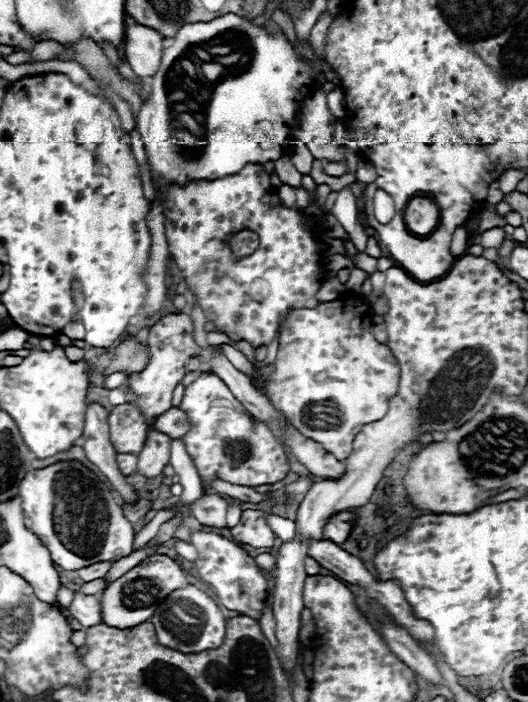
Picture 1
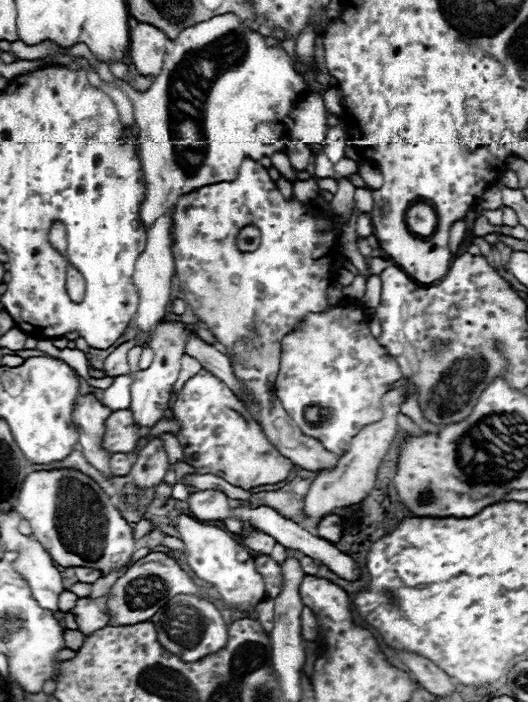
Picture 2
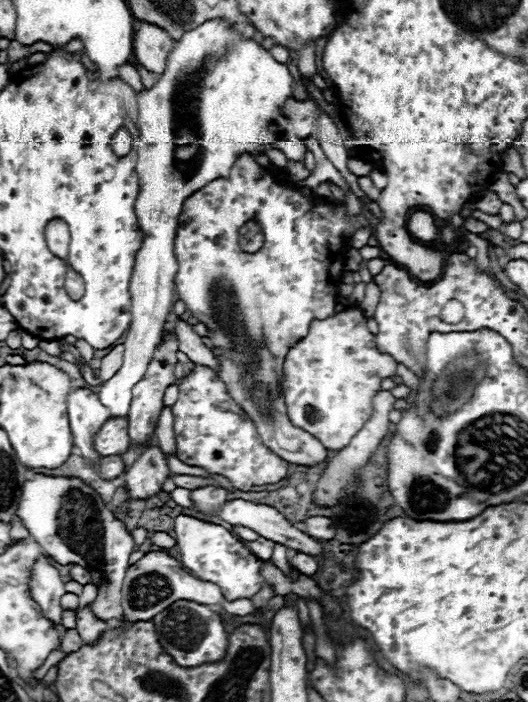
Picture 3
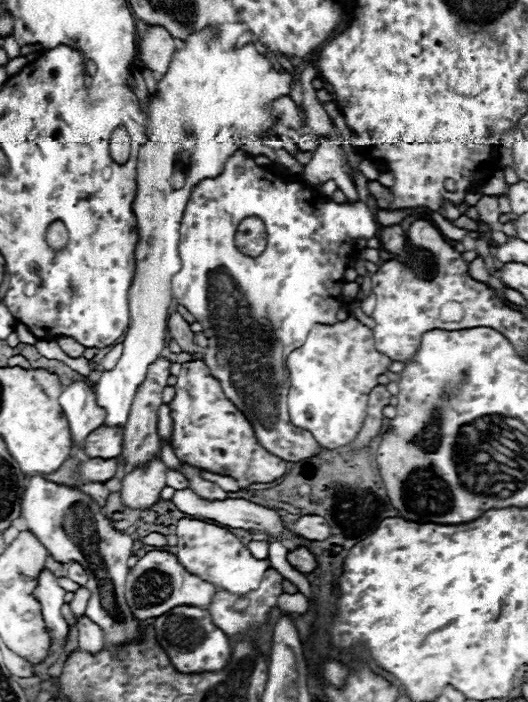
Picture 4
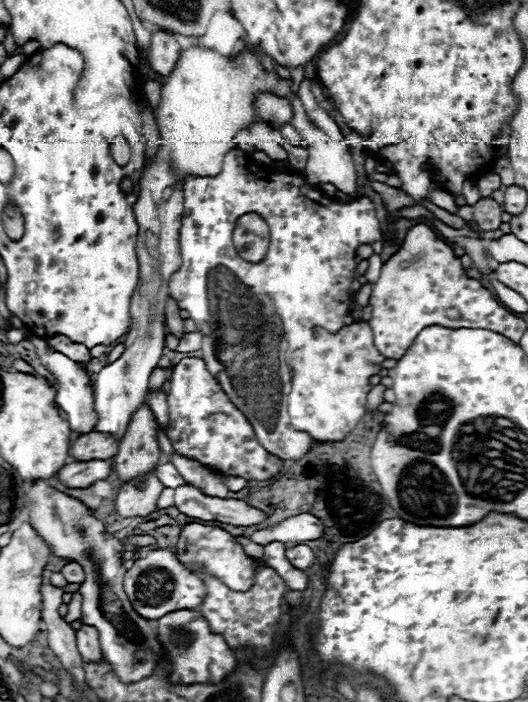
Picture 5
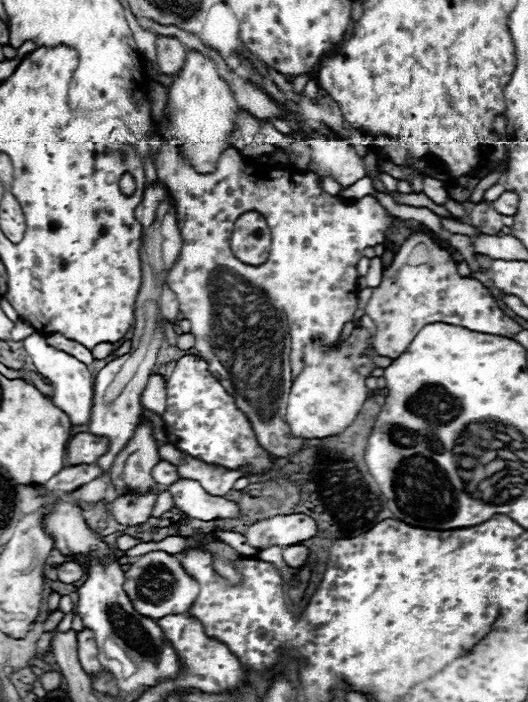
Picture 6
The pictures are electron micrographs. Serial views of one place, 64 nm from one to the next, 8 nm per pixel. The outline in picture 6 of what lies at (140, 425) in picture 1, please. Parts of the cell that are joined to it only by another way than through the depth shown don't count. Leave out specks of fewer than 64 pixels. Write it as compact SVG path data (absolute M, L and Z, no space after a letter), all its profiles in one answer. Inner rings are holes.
M80 432L68 442L66 460L68 460L68 464L96 462L100 456L104 456L108 452L108 448L110 448L108 438L100 438L90 432Z

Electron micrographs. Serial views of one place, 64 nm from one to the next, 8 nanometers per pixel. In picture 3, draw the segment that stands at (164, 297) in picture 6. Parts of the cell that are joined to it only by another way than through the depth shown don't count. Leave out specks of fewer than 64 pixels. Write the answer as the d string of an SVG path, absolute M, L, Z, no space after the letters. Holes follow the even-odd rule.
M178 320L176 326L174 326L178 338L180 338L180 350L196 364L202 364L202 366L208 366L212 370L220 370L220 358L208 348L204 346L202 338L192 330L190 324Z

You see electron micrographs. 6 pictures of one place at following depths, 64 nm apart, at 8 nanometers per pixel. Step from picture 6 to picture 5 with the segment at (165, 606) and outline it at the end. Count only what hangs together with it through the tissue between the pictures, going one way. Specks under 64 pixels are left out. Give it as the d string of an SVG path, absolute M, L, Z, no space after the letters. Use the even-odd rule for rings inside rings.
M150 550L144 558L138 558L126 572L124 590L128 594L128 600L132 602L132 608L148 620L158 620L172 610L196 608L206 596L204 582L186 566L180 566L180 560L172 550Z

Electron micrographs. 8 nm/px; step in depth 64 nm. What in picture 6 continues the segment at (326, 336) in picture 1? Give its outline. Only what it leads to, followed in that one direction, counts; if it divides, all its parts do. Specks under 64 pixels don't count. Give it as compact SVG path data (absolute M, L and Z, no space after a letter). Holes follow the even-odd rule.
M354 328L342 344L324 348L320 340L314 340L304 348L304 368L292 382L286 408L286 422L292 434L304 438L338 436L356 420L368 396L364 380L378 368L366 354L368 344L370 332L366 328Z

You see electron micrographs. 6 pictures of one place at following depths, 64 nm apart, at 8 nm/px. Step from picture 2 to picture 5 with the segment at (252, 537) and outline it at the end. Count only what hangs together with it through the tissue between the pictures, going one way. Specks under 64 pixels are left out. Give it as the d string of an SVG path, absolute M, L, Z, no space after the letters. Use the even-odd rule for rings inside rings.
M236 538L242 546L244 546L244 552L248 554L248 556L252 556L252 558L256 558L256 560L260 560L262 556L264 556L264 546L260 546L260 544L256 544L256 542L252 542L250 538Z

